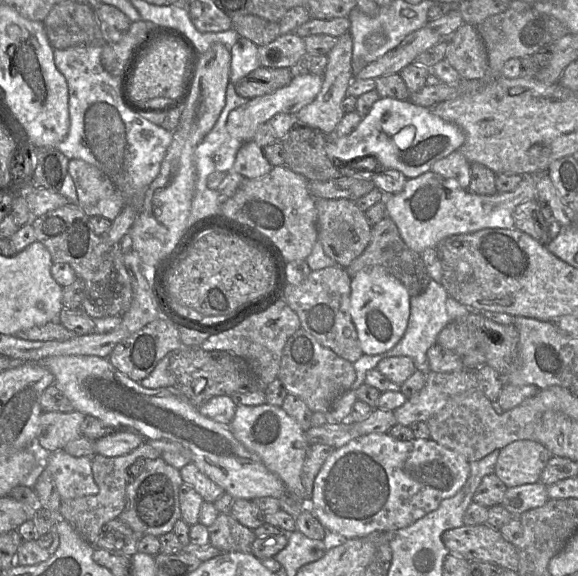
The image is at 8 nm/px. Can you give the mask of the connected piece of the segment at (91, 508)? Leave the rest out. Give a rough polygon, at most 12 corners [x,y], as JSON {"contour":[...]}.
{"contour":[[144,442],[91,457],[99,492],[61,499],[60,514],[95,546],[125,507],[127,469],[161,457]]}

